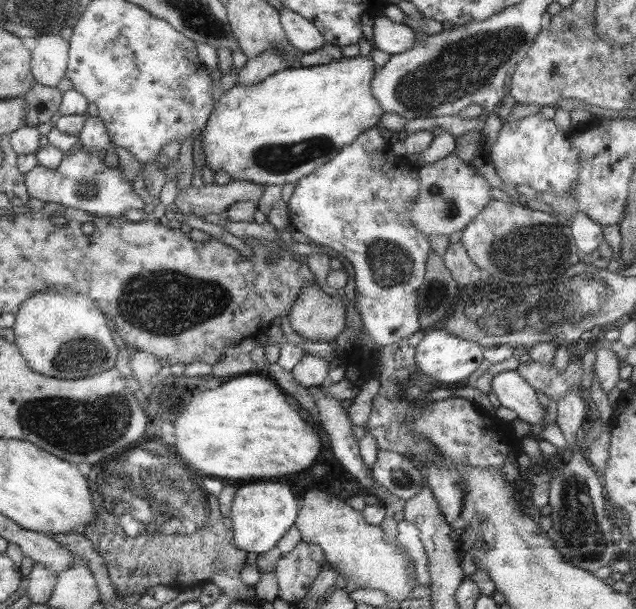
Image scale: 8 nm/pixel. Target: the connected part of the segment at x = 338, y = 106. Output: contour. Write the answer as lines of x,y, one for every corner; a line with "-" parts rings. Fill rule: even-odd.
354,56
354,58
342,58
338,62
330,62
330,64
320,64
312,67
298,67
292,69
278,70
276,73
264,79
263,82
254,84
248,88
236,84
227,92
221,92
218,101
214,104
214,112
210,113
210,118
207,120
206,128
202,131
202,146
204,149
204,166
210,168
212,172
222,170
229,175
231,180
243,180
258,185
290,184
296,182
303,176
310,175
316,168
322,167
326,162
330,161
337,152
341,151
342,147
353,142
358,135
366,132
369,128
374,128
380,125
380,116
383,114
381,105
378,104
376,98
372,94
372,83
374,73
374,62
370,56

